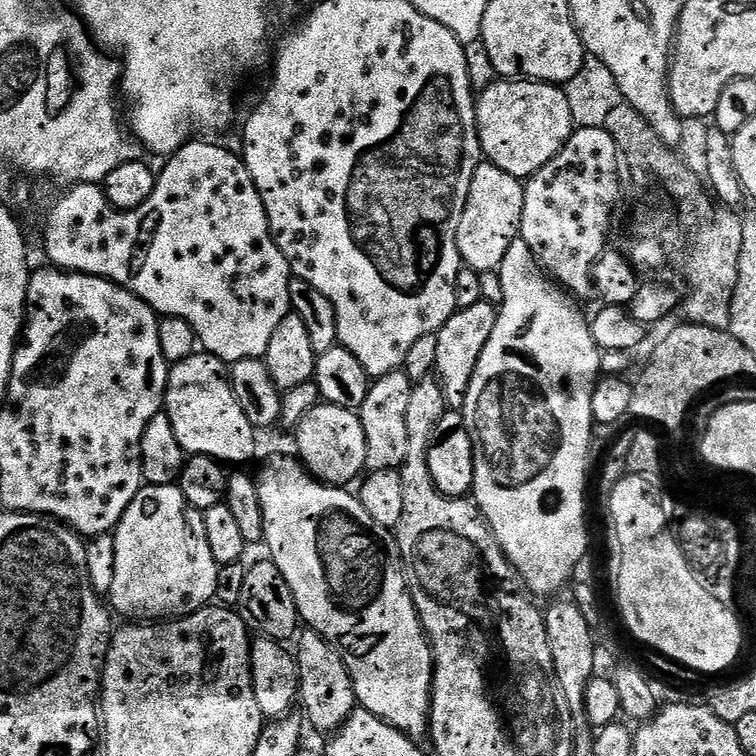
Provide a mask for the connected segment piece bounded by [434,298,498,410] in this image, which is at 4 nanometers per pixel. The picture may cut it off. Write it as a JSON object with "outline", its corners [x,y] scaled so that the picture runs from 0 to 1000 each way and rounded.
{"outline":[[[636,394],[632,399],[627,399],[627,405],[604,410],[582,433],[581,439],[575,440],[577,485],[574,492],[587,513],[587,533],[594,541],[612,541],[622,500],[632,484],[632,474],[638,474],[638,463],[643,463],[643,452],[648,452],[648,442],[653,442],[657,411],[655,401]]]}

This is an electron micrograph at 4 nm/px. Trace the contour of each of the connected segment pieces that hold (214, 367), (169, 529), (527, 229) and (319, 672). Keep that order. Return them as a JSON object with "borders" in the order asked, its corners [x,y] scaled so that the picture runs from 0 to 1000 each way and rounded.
{"borders":[[[[269,463],[224,485],[216,544],[221,545],[230,563],[230,579],[235,579],[245,599],[276,603],[302,616],[323,616],[339,598],[341,571],[331,553],[320,548],[320,537],[315,537],[303,488],[296,478]]],[[[196,640],[187,646],[185,652],[177,659],[177,664],[172,664],[167,680],[161,680],[157,693],[151,700],[151,765],[146,780],[140,786],[140,794],[155,816],[169,815],[164,817],[175,823],[212,823],[218,817],[250,815],[253,810],[261,810],[263,804],[274,804],[284,795],[290,758],[291,747],[286,745],[283,733],[278,733],[278,717],[272,717],[270,680],[259,672],[254,672],[251,664],[243,661],[241,648],[233,640]]],[[[763,168],[741,202],[722,214],[712,230],[700,233],[693,243],[688,316],[701,325],[705,341],[726,366],[758,393],[784,390],[783,358],[806,327],[804,306],[810,302],[810,284],[820,270],[820,222],[823,228],[823,208],[812,183],[800,169]]],[[[411,833],[398,835],[390,852],[392,884],[397,889],[396,930],[402,930],[402,942],[421,967],[443,970],[446,963],[451,963],[459,955],[460,946],[474,935],[463,892],[452,870],[421,837]]]]}

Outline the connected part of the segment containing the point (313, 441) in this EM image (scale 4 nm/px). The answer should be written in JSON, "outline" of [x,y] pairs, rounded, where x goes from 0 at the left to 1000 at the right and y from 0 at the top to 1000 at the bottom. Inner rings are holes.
{"outline":[[[425,532],[397,554],[389,575],[392,593],[397,597],[396,607],[419,635],[440,643],[460,643],[466,634],[470,636],[483,623],[484,574],[475,549],[467,541]]]}

